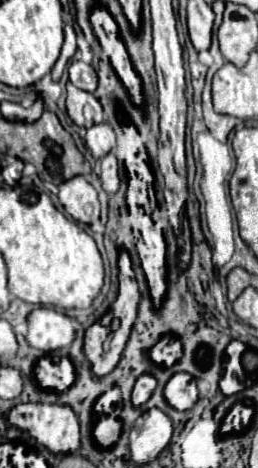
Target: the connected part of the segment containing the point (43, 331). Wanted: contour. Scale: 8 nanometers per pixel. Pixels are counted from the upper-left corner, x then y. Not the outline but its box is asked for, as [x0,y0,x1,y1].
[27,307,75,351]

